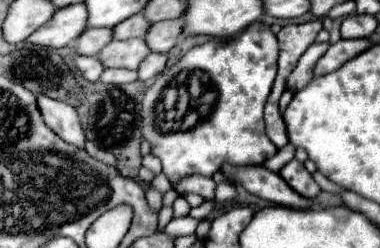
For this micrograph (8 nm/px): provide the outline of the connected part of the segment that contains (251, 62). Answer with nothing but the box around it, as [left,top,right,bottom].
[142,21,276,183]

